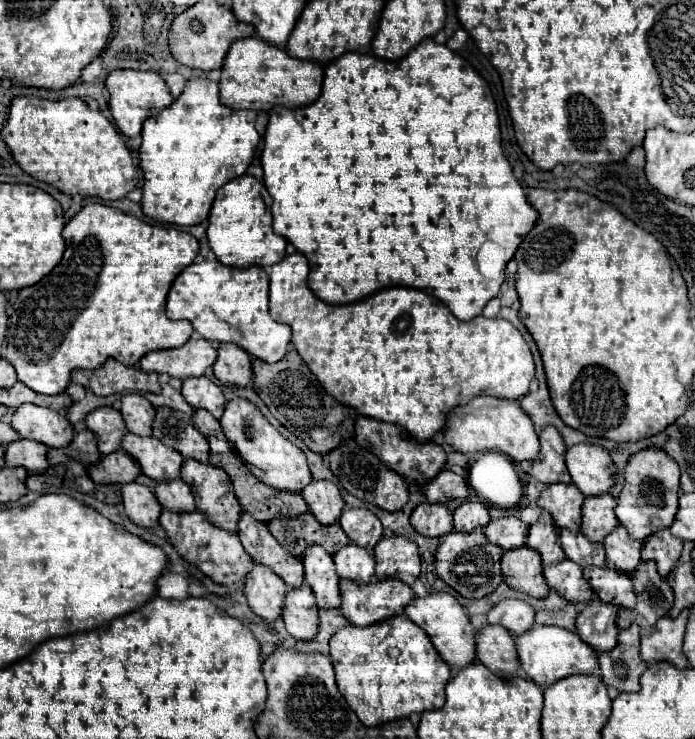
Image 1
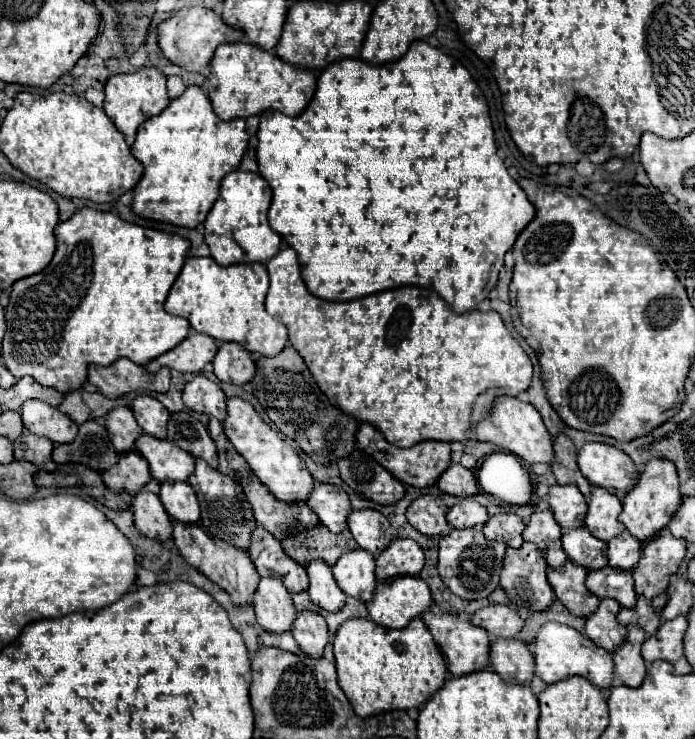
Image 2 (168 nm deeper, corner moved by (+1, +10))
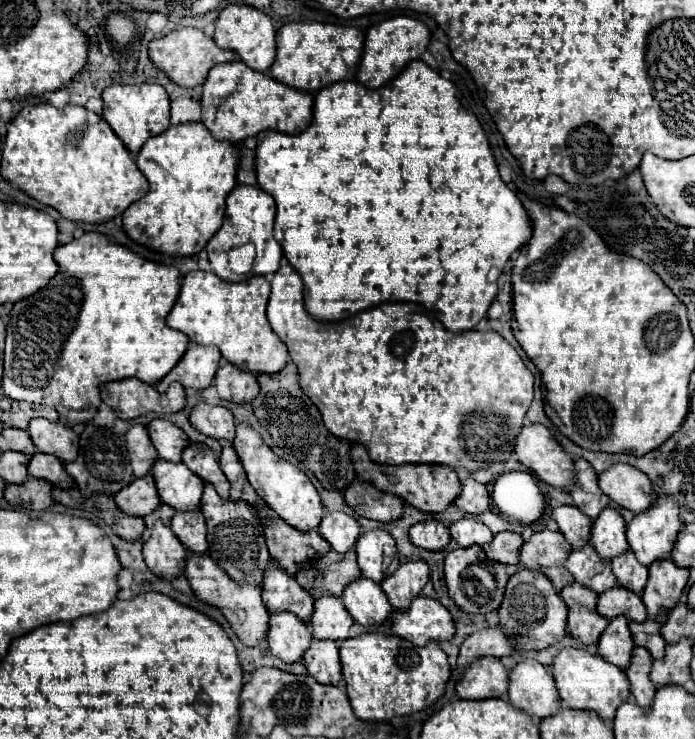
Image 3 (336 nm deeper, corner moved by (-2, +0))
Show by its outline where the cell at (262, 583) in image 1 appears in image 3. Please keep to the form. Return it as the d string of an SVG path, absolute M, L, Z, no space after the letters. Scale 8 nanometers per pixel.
M279 612L271 616L267 642L273 656L283 660L285 664L293 664L303 658L313 642L313 636L309 626L303 624L295 614Z

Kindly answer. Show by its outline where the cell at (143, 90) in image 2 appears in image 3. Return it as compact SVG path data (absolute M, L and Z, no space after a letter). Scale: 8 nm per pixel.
M143 82L135 86L125 84L111 84L103 90L103 118L113 128L113 132L121 138L125 148L135 158L141 150L141 144L149 140L151 136L161 134L167 130L169 124L169 96L163 86L153 82Z

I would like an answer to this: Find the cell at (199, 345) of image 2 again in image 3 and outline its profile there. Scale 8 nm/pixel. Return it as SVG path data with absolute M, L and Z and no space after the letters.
M189 342L187 352L177 362L177 366L155 386L159 392L167 392L171 382L183 384L183 388L203 390L211 386L217 366L221 360L221 352L215 346L199 346Z

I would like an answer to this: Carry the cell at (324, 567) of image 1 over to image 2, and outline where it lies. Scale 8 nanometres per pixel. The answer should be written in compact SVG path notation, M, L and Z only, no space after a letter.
M314 558L306 566L308 570L308 594L314 604L318 604L324 610L336 612L346 604L346 594L338 588L334 576L332 576L332 566L326 562L320 562L320 558Z

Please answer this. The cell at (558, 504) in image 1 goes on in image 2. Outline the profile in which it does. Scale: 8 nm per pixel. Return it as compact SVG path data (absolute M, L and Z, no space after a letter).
M554 484L550 486L546 500L550 504L550 510L556 518L556 522L562 528L580 528L584 526L586 516L586 500L582 492L572 484Z

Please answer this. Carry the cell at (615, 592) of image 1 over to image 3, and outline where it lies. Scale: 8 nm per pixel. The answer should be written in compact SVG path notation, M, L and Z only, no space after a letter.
M613 588L603 592L597 602L597 612L607 620L615 616L627 616L629 620L635 620L635 622L647 620L647 610L641 596L625 588Z

